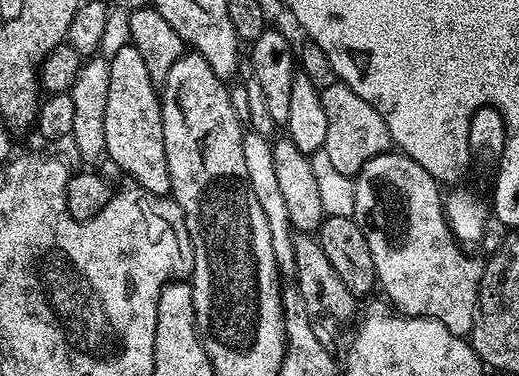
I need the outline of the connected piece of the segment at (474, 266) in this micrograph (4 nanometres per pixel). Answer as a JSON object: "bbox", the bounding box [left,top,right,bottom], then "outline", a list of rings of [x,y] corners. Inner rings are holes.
{"bbox":[353,153,483,337],"outline":[[[387,153],[380,157],[372,157],[368,165],[364,165],[362,172],[354,179],[354,188],[356,189],[356,205],[354,206],[353,218],[361,225],[364,237],[368,241],[368,249],[372,249],[372,261],[376,261],[376,273],[378,274],[378,287],[383,291],[385,298],[403,316],[417,317],[419,319],[435,319],[440,321],[454,335],[463,337],[469,336],[474,330],[474,320],[478,310],[478,286],[482,280],[483,260],[473,259],[472,254],[467,253],[455,239],[449,229],[446,219],[446,209],[444,206],[444,195],[438,192],[440,184],[438,180],[431,177],[429,173],[421,167],[416,161],[412,161],[408,156],[401,153]]]}

